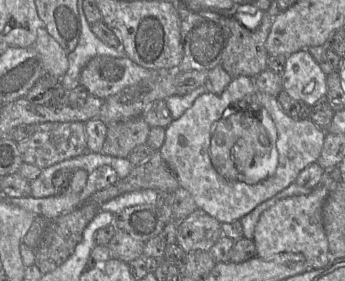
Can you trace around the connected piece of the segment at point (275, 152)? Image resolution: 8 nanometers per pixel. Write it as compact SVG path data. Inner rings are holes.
M232 78L219 94L206 92L193 102L183 115L165 129L160 155L176 175L181 187L188 190L197 207L220 223L240 220L262 202L293 184L302 170L317 162L326 132L309 118L295 120L281 109L277 98L260 92L254 78Z

